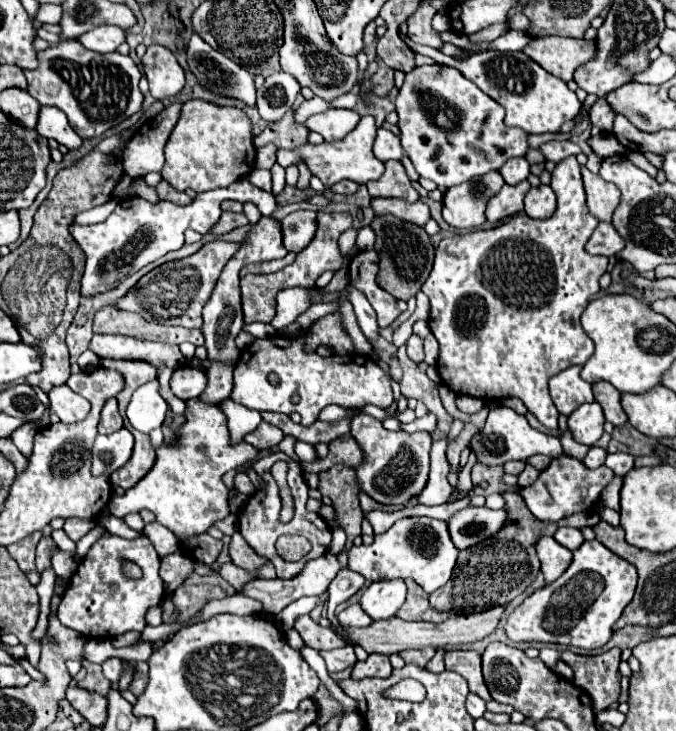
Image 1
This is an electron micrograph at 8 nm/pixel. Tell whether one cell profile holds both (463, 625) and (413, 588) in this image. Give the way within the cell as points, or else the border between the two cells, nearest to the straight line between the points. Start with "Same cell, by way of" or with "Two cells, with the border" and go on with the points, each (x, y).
Two cells, with the border (396, 617), (407, 621), (428, 621), (433, 623), (440, 623), (446, 621), (451, 615)

